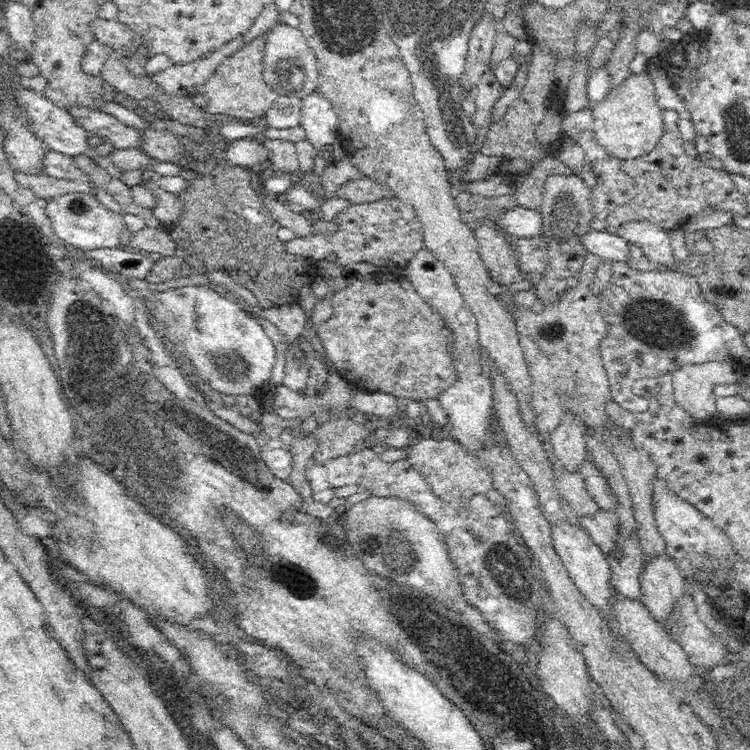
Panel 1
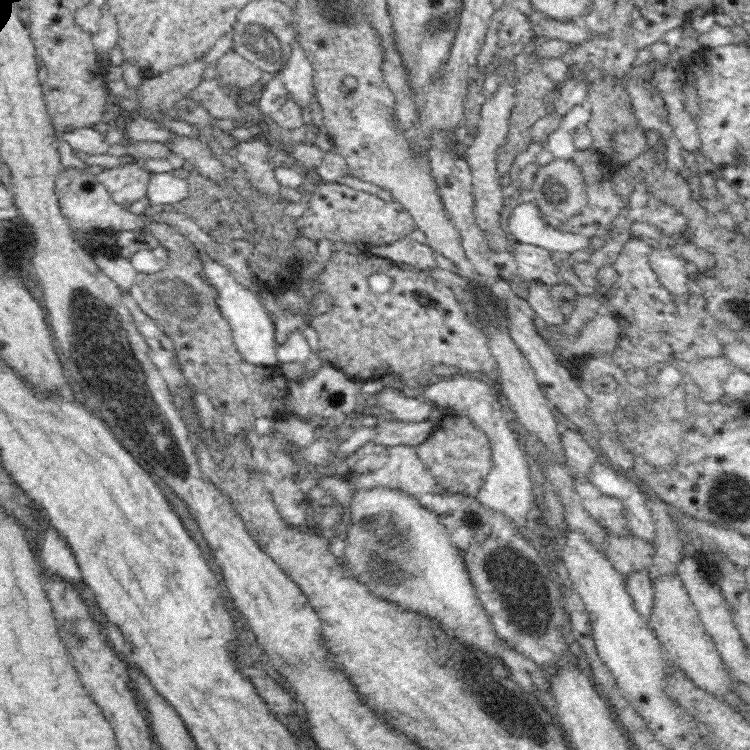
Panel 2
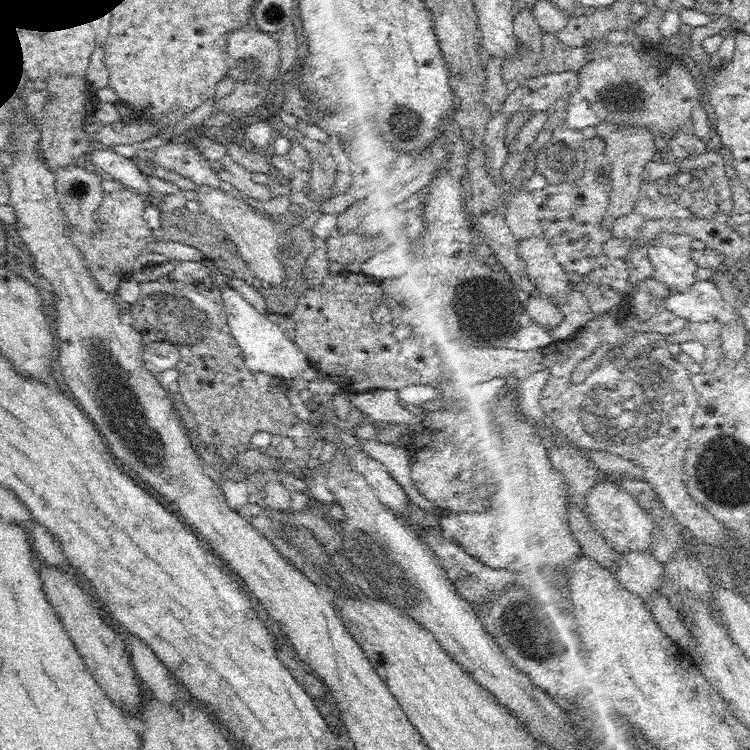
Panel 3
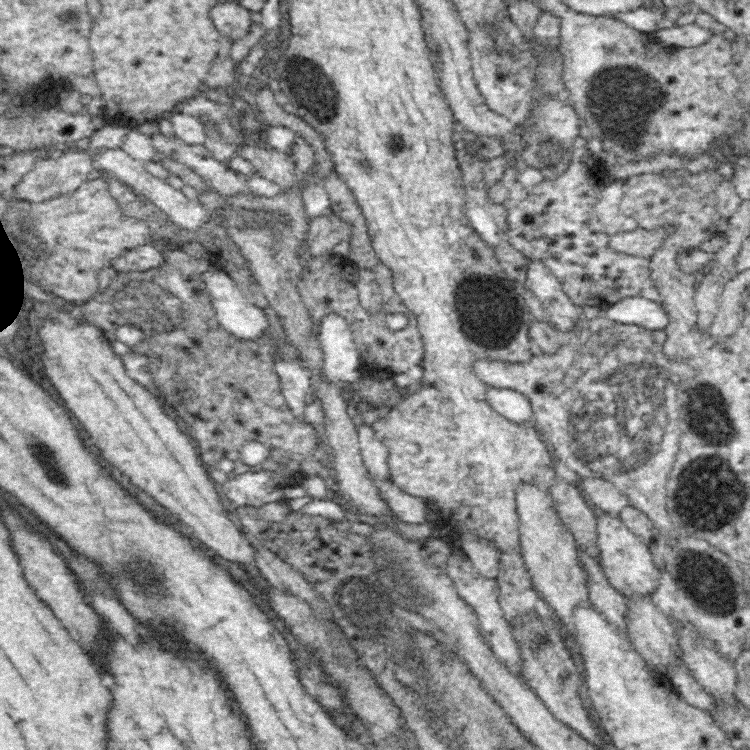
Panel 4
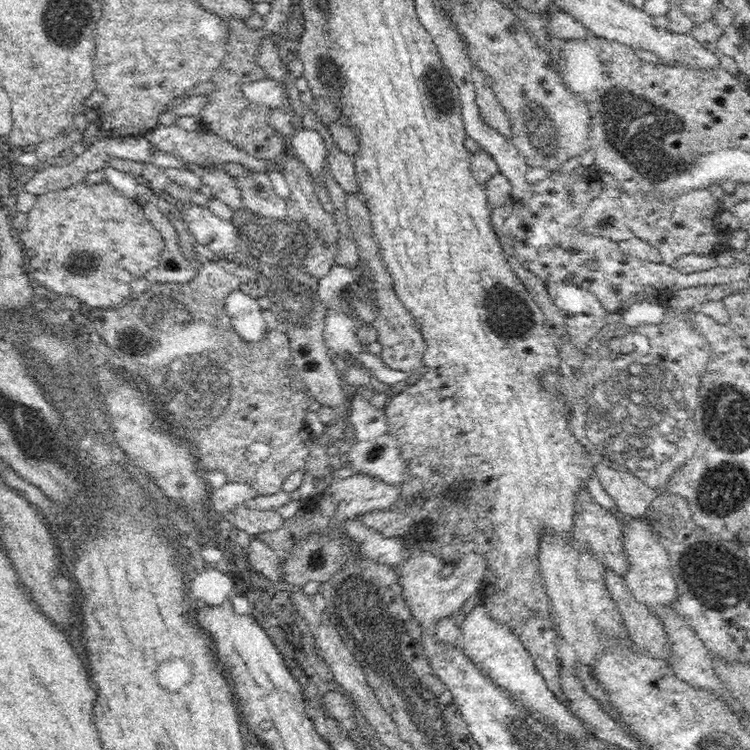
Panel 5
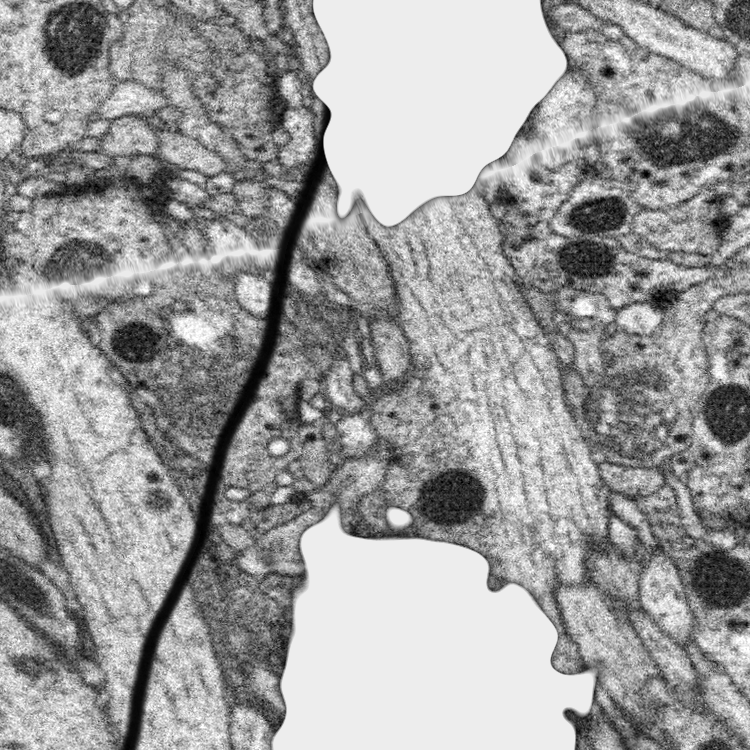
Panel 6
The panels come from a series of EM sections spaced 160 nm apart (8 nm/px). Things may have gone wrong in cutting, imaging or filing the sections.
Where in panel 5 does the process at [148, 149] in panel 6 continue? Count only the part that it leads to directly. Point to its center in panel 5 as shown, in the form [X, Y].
[155, 42]

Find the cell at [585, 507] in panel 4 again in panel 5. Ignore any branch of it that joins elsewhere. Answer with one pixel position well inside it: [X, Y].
[595, 528]

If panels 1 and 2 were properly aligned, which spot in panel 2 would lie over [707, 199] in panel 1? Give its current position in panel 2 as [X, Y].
[705, 211]

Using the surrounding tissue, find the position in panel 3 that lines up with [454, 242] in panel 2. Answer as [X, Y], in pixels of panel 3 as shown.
[457, 243]

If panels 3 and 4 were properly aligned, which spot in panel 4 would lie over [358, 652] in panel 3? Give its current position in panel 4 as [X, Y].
[360, 652]

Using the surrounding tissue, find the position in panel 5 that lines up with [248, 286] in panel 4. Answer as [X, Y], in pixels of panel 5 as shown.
[261, 299]

